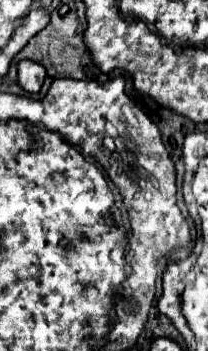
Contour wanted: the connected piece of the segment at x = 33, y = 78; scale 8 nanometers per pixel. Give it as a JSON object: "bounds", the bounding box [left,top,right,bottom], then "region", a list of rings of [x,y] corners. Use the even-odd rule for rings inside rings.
{"bounds":[19,61,45,93],"region":[[[21,61],[19,63],[19,85],[27,93],[39,93],[45,81],[45,67],[35,61]]]}

